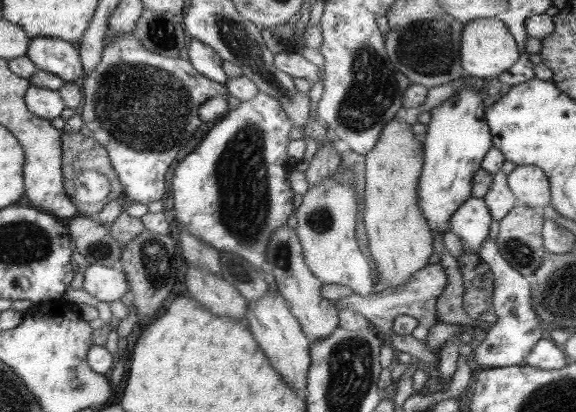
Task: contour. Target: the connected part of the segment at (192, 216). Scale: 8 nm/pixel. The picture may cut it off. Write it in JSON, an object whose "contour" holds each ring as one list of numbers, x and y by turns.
{"contour":[[258,91,249,101,228,111,174,170,172,197,176,221,200,241,212,245,219,253,234,253,254,265,254,269,270,272,266,261,266,249,274,231,287,223,298,196,288,180,287,163,289,133,292,130,290,117,282,111,279,102,270,95]]}

